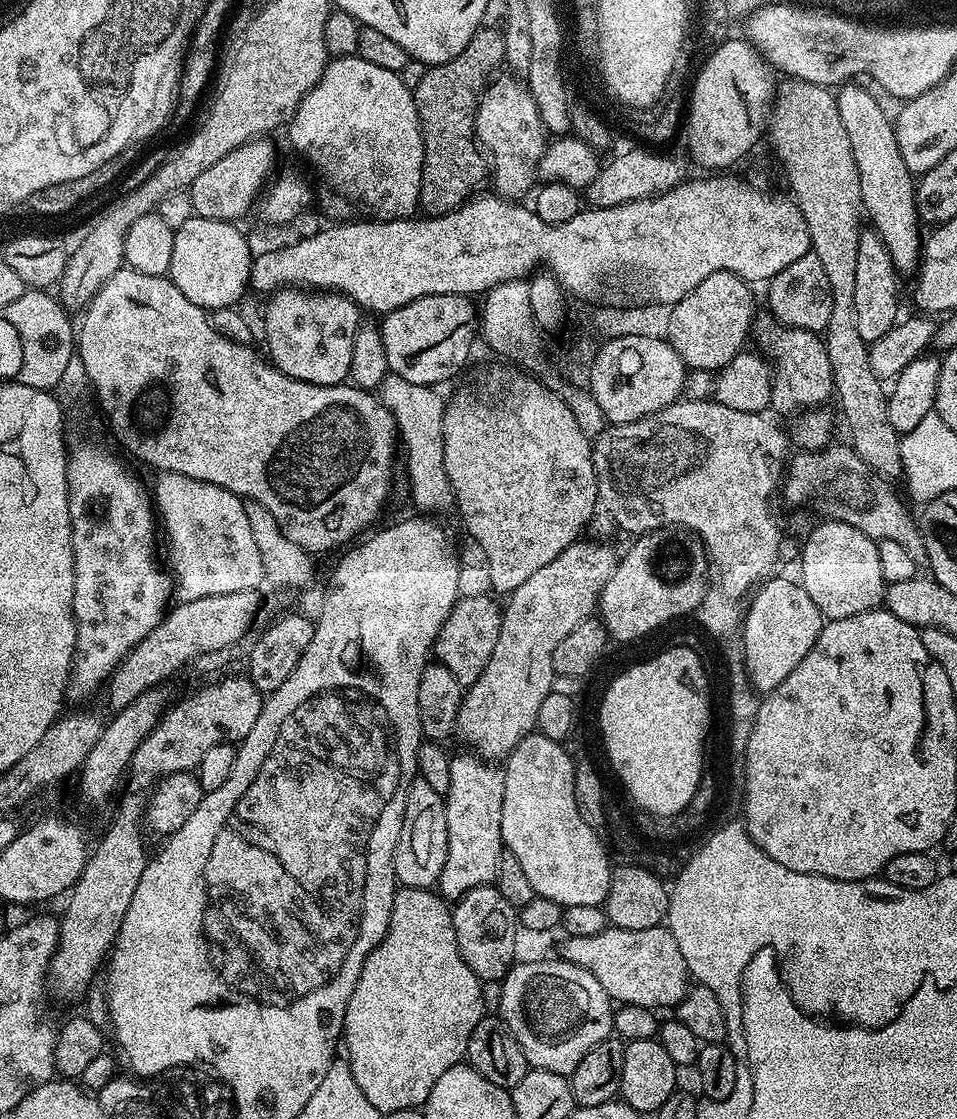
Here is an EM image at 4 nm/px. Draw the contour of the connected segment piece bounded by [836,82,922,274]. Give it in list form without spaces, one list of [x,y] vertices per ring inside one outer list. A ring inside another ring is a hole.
[[[848,82],[836,92],[838,114],[842,114],[842,126],[846,126],[846,138],[850,138],[850,150],[854,153],[854,162],[858,162],[858,182],[862,182],[862,202],[864,212],[872,219],[874,230],[879,233],[884,245],[890,250],[897,273],[915,273],[920,266],[922,255],[922,221],[916,209],[916,186],[914,174],[902,162],[902,150],[898,150],[898,138],[891,115],[884,113],[882,105],[876,101],[872,92],[867,92],[860,82]]]

